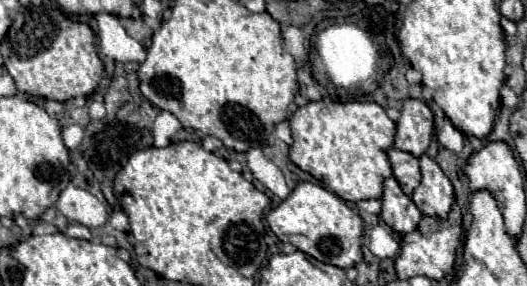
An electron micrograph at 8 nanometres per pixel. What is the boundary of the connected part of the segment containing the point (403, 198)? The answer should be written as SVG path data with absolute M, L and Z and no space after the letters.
M389 177L385 181L381 217L393 231L397 231L401 235L413 231L423 217L423 213L417 209L417 205L413 205L413 199L407 193L403 193L403 189L395 177Z

